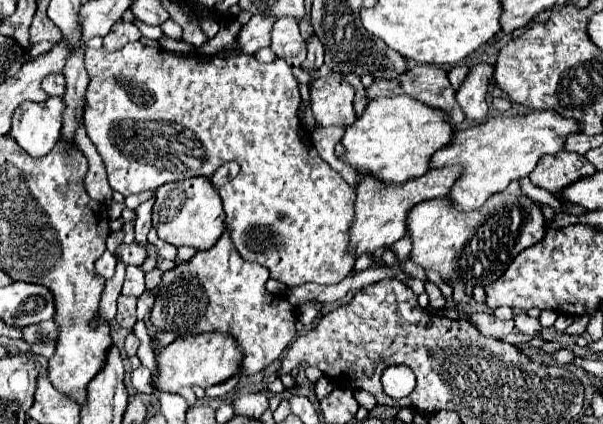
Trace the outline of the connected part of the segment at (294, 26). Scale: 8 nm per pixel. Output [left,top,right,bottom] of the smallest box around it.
[272,17,310,83]

